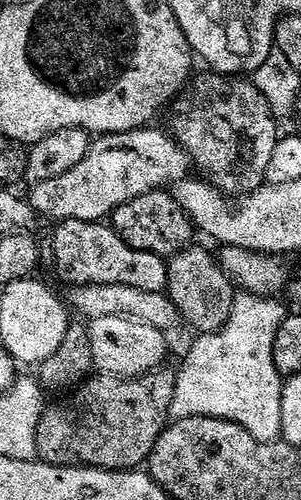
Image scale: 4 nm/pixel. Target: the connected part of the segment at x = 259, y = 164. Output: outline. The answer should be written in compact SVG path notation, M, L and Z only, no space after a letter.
M216 73L208 74L196 76L175 99L169 111L170 134L182 146L190 162L194 166L196 164L201 172L207 173L203 175L206 175L209 183L227 177L227 181L231 183L225 185L235 185L235 189L245 189L251 194L265 185L261 177L267 177L270 156L273 155L273 149L281 136L280 130L277 131L278 120L264 95L250 80Z

